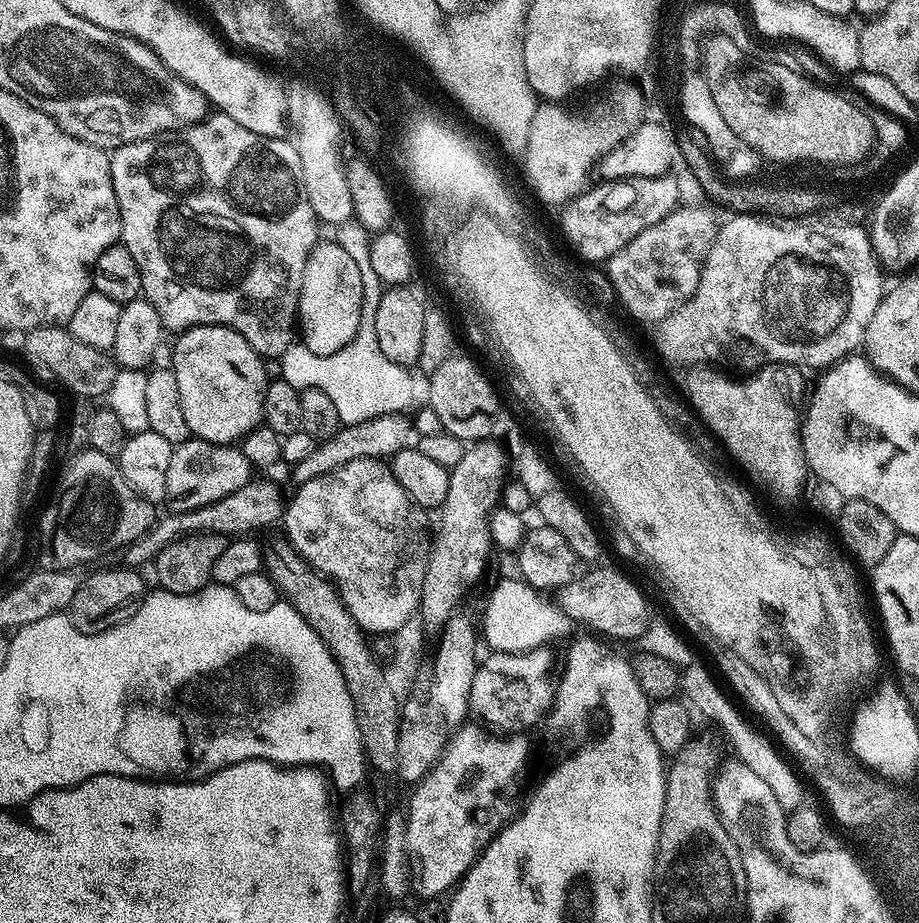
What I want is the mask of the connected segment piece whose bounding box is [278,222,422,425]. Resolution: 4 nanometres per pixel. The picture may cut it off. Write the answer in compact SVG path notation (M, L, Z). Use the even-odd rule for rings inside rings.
M349 222L341 224L335 229L335 243L342 246L342 250L346 250L346 254L350 254L350 258L354 258L354 266L358 266L358 274L362 274L362 290L364 291L364 301L362 302L362 318L358 326L358 334L348 343L345 348L338 350L329 356L305 355L304 373L299 376L296 373L296 351L295 347L290 347L278 357L280 364L279 375L286 382L290 382L290 386L295 388L308 389L317 388L334 402L335 409L338 410L338 418L341 425L358 424L366 422L368 419L376 419L379 416L404 414L407 408L416 410L422 404L422 384L411 376L409 369L402 364L390 362L390 358L386 358L386 354L382 354L382 346L378 346L378 333L374 330L374 318L378 310L378 302L382 285L378 274L374 274L374 266L370 266L370 246L368 245L370 233L365 230L361 224Z

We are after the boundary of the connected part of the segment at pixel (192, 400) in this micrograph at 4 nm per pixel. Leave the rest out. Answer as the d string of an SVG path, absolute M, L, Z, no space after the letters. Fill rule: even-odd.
M221 324L186 328L175 339L170 367L178 378L178 394L182 398L182 414L186 414L189 433L211 444L235 445L247 432L261 427L264 390L270 383L270 376L264 373L265 361L252 349L250 342Z

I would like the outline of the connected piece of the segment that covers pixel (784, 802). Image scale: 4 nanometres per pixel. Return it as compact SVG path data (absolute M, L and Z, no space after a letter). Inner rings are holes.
M695 660L690 665L683 667L680 675L680 689L683 699L691 706L691 709L699 715L702 714L710 721L719 724L727 738L732 742L735 757L742 761L744 767L752 770L758 778L774 791L774 796L780 805L786 810L795 807L796 801L792 796L794 792L794 774L790 767L782 760L771 742L751 726L740 716L735 706L722 692L709 670Z

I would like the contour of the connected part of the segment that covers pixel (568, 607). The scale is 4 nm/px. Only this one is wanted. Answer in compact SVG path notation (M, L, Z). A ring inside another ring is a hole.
M593 567L593 572L581 575L570 581L562 590L562 607L569 621L581 620L589 624L597 633L608 636L621 636L624 640L636 642L647 630L650 623L648 600L640 593L640 588L628 576L623 576L616 568Z

